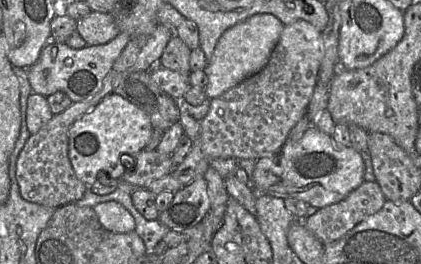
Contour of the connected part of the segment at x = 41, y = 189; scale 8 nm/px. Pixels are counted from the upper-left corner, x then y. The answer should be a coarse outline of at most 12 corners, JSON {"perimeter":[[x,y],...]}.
{"perimeter":[[113,93],[97,94],[53,115],[16,163],[21,197],[60,208],[88,187],[68,156],[70,126]]}

